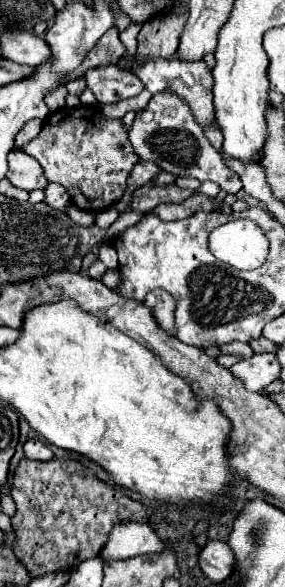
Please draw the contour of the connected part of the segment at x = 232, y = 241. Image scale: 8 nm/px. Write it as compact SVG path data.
M231 220L209 234L209 250L237 270L253 270L267 260L267 238L253 222Z

